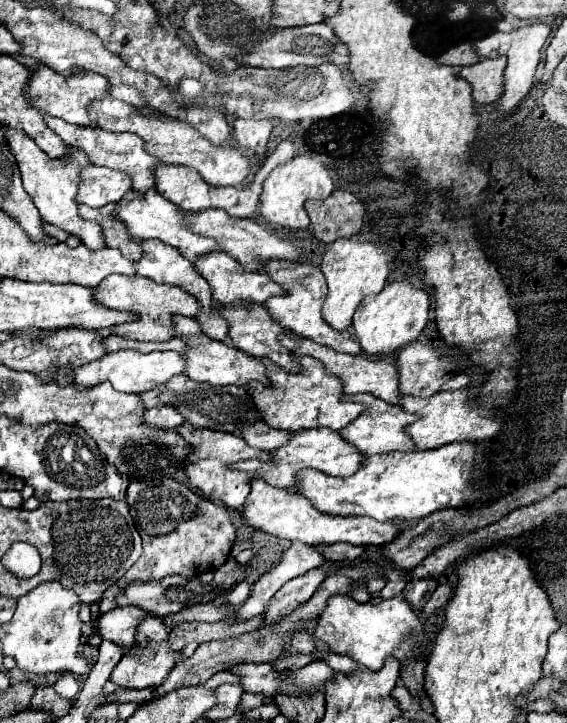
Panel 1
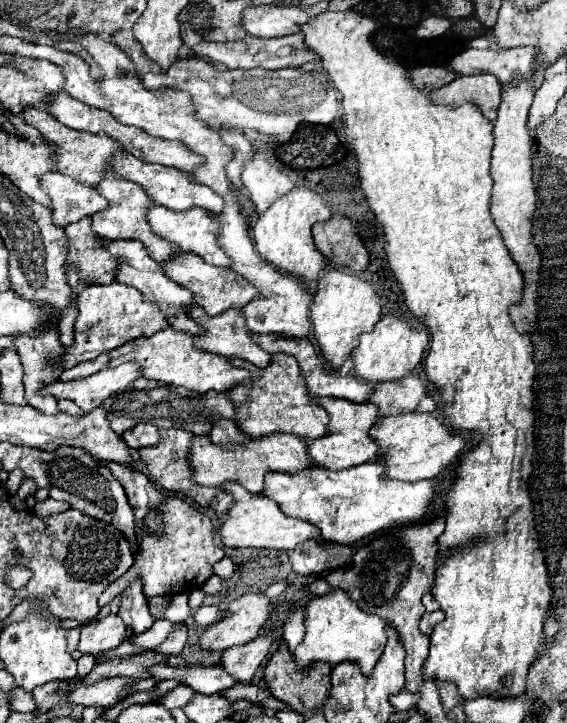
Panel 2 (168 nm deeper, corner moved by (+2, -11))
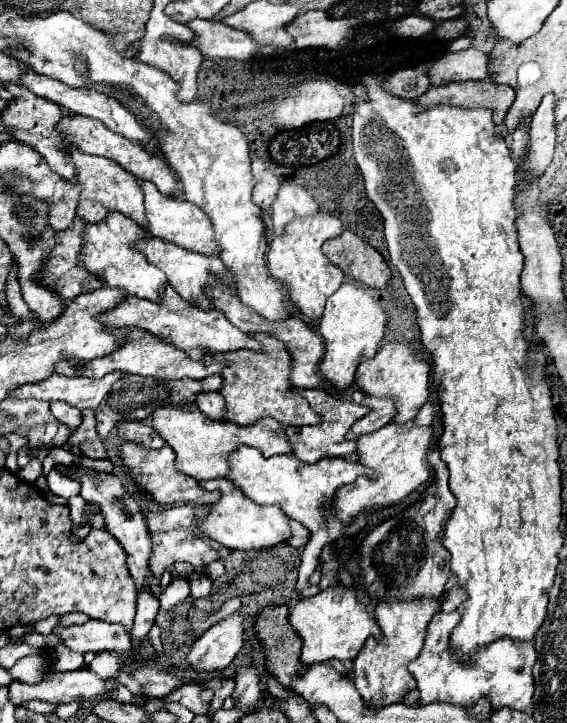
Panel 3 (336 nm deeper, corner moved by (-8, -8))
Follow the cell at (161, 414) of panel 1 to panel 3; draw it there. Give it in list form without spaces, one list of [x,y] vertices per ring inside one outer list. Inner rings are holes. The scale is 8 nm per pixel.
[[[124,421],[118,423],[118,437],[124,441],[134,441],[138,445],[148,445],[148,449],[160,449],[164,447],[162,437],[158,437],[148,423],[144,421]]]

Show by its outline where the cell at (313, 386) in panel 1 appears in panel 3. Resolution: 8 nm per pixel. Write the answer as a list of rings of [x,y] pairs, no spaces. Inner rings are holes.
[[[252,333],[262,343],[262,351],[238,349],[232,353],[222,353],[220,357],[204,357],[202,361],[224,361],[224,385],[222,397],[226,399],[226,421],[238,425],[252,425],[262,417],[272,417],[286,425],[314,425],[320,421],[316,413],[312,413],[308,401],[298,393],[290,391],[290,353],[284,343],[276,337],[268,337],[268,333]]]

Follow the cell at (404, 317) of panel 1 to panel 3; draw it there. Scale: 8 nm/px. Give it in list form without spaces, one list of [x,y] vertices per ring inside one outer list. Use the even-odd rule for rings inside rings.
[[[386,343],[372,359],[364,359],[356,371],[356,383],[364,395],[392,399],[396,405],[396,417],[392,421],[412,421],[420,407],[430,395],[430,365],[414,355],[412,347],[406,343]]]

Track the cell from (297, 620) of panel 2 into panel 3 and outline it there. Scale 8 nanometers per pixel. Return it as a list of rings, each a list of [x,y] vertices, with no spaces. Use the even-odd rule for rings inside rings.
[[[240,445],[240,449],[236,449],[236,453],[232,453],[232,457],[228,457],[228,467],[230,473],[226,479],[230,479],[236,487],[242,489],[242,493],[246,497],[250,497],[254,503],[258,505],[278,505],[290,519],[302,523],[308,531],[310,531],[310,541],[304,547],[302,553],[302,563],[300,563],[300,573],[298,573],[298,585],[296,585],[296,595],[290,601],[290,609],[294,609],[294,605],[300,601],[298,591],[308,587],[308,577],[314,573],[316,565],[318,565],[318,555],[322,551],[322,547],[326,543],[332,543],[340,537],[348,537],[348,535],[356,535],[360,533],[370,519],[374,517],[374,513],[362,513],[360,517],[356,517],[356,521],[348,527],[344,527],[340,523],[340,519],[334,515],[334,509],[330,507],[330,517],[324,517],[324,509],[320,507],[320,501],[332,501],[334,493],[338,487],[346,485],[346,483],[354,483],[356,477],[360,475],[368,475],[372,477],[372,469],[360,465],[360,463],[352,463],[346,459],[336,459],[336,457],[324,457],[318,463],[302,463],[298,461],[294,455],[276,455],[276,457],[264,457],[258,449],[252,449],[248,445]]]

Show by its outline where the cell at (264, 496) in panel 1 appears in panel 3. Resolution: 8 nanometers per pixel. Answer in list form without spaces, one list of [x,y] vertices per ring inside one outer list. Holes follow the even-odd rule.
[[[212,479],[212,481],[202,481],[202,487],[208,491],[220,491],[218,503],[210,507],[210,513],[202,517],[198,531],[202,537],[214,539],[226,549],[238,549],[238,551],[250,551],[250,549],[262,549],[262,547],[274,547],[290,537],[290,519],[280,513],[280,507],[262,507],[250,501],[234,483],[228,479]]]

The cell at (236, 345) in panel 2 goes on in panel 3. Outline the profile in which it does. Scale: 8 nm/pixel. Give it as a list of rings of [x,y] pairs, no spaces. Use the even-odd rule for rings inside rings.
[[[166,285],[164,293],[160,293],[160,301],[144,301],[140,297],[128,295],[128,301],[120,301],[120,307],[112,309],[112,313],[106,313],[100,317],[106,325],[120,325],[120,327],[138,327],[154,337],[168,341],[176,349],[184,349],[188,357],[202,359],[206,353],[226,353],[226,351],[238,351],[238,349],[262,349],[256,339],[242,333],[236,325],[232,325],[224,313],[212,309],[202,311],[188,301],[184,301],[170,285]]]

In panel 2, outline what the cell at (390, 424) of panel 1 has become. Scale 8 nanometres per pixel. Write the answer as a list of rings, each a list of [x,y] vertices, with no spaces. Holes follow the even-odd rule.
[[[314,398],[314,404],[320,404],[328,414],[330,414],[330,434],[318,440],[310,442],[310,456],[316,464],[322,464],[324,468],[330,470],[344,470],[352,466],[360,466],[364,462],[380,460],[380,450],[376,440],[370,436],[370,428],[376,426],[378,418],[378,406],[364,402],[364,404],[354,404],[342,398]]]

